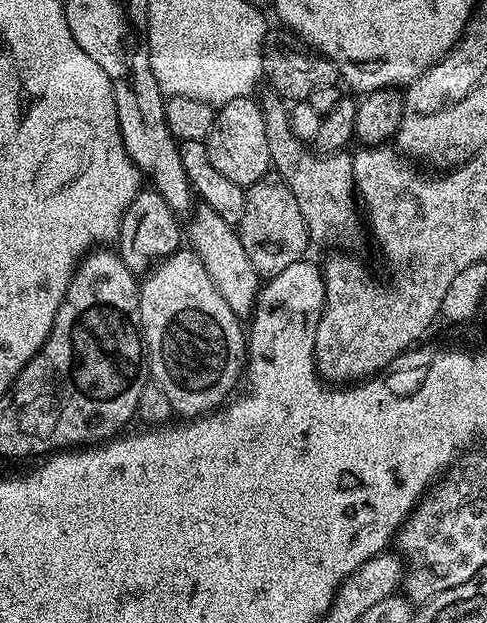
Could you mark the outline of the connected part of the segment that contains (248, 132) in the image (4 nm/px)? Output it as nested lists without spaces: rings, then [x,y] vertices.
[[[241,95],[223,103],[214,116],[212,133],[208,133],[204,142],[208,157],[212,157],[212,165],[216,165],[218,172],[224,173],[228,181],[244,189],[260,181],[260,177],[264,177],[271,170],[268,132],[264,130],[264,113],[257,98]]]

